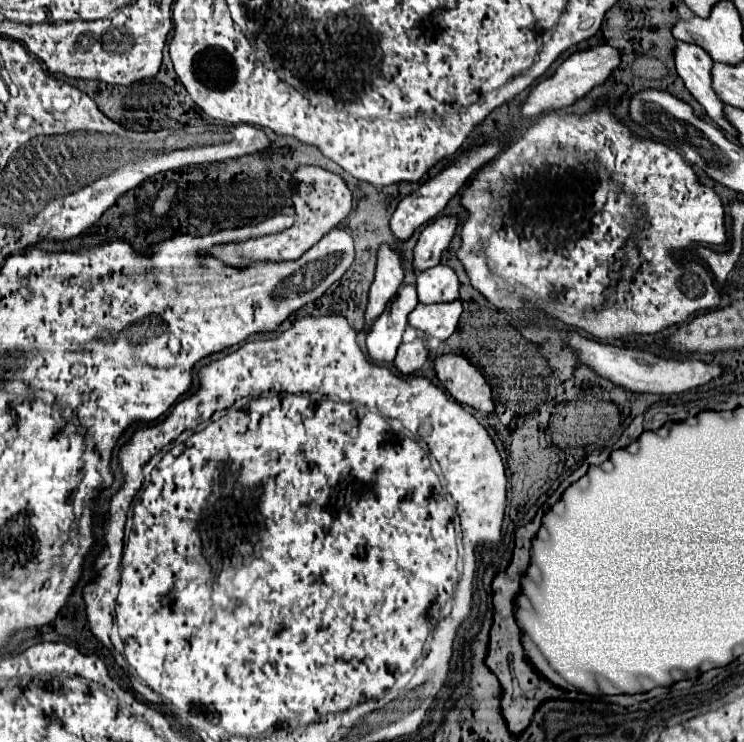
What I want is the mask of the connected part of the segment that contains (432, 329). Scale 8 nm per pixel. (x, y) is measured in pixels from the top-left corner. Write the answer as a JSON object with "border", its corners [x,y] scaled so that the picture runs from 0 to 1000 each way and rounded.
{"border":[[[617,404],[606,410],[579,410],[579,412],[563,410],[550,423],[550,439],[563,445],[574,456],[587,456],[595,461],[612,447],[617,426],[620,426]]]}

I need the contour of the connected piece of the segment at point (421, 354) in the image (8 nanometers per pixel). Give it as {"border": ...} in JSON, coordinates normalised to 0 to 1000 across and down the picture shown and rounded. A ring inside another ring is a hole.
{"border":[[[560,456],[552,464],[539,464],[534,472],[534,482],[528,485],[531,496],[542,504],[542,507],[552,507],[558,501],[566,499],[566,493],[571,491],[571,485],[577,482],[577,474],[569,466],[569,458]]]}

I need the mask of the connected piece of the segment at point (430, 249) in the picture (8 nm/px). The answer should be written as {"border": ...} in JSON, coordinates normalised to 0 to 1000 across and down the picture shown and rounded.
{"border":[[[595,291],[595,294],[587,294],[582,302],[577,302],[566,310],[566,318],[555,334],[555,364],[558,364],[558,369],[590,356],[593,340],[603,332],[603,326],[612,315],[614,299],[617,296],[612,291]]]}

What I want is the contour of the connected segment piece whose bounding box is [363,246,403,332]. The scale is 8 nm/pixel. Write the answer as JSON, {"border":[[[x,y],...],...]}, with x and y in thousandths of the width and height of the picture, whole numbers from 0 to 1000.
{"border":[[[512,332],[507,348],[507,369],[504,369],[504,380],[499,383],[493,418],[491,418],[491,437],[488,437],[491,447],[499,445],[499,437],[504,434],[504,429],[512,426],[515,415],[520,412],[523,402],[534,394],[539,380],[542,380],[542,361],[534,337],[523,332]]]}

